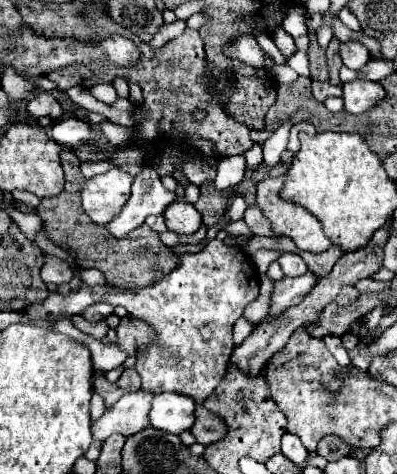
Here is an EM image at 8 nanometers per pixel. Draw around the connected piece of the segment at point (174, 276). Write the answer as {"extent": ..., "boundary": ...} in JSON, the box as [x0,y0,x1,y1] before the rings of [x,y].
{"extent":[19,238,259,406],"boundary":[[[213,238],[205,250],[199,254],[181,254],[177,256],[179,264],[173,268],[169,274],[165,274],[161,280],[139,288],[135,292],[131,290],[119,290],[119,288],[107,288],[107,292],[99,286],[87,286],[81,284],[81,288],[71,290],[67,296],[61,292],[49,292],[49,296],[41,304],[27,306],[19,310],[21,318],[25,320],[45,320],[49,324],[55,324],[61,318],[67,318],[71,314],[81,314],[85,308],[97,302],[107,302],[113,306],[123,306],[131,316],[145,320],[149,326],[157,330],[157,342],[155,348],[151,348],[145,356],[137,358],[135,370],[141,376],[141,390],[145,392],[175,392],[175,394],[185,394],[193,398],[199,406],[213,394],[213,388],[223,380],[229,356],[235,348],[233,344],[233,324],[235,320],[243,314],[243,310],[253,302],[253,298],[259,296],[259,276],[255,268],[249,264],[249,258],[243,254],[241,248],[237,246],[225,246],[221,240]]]}

